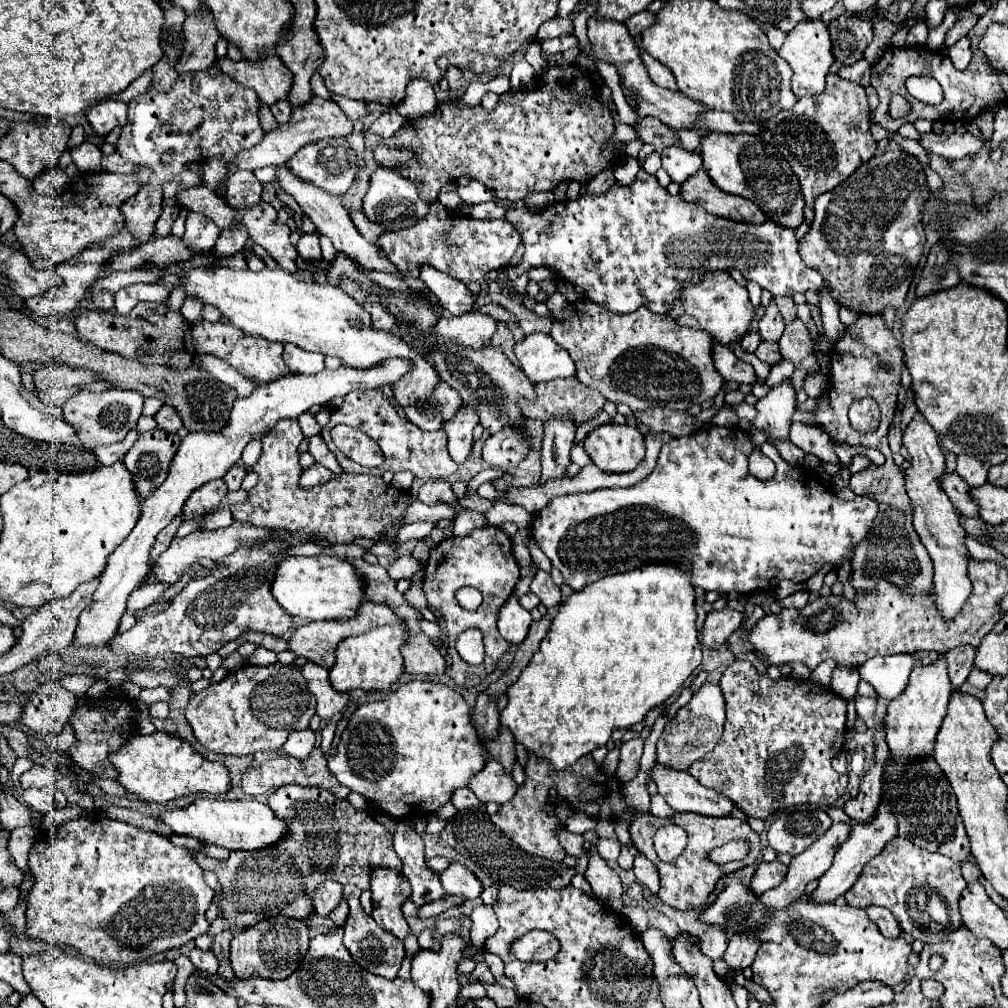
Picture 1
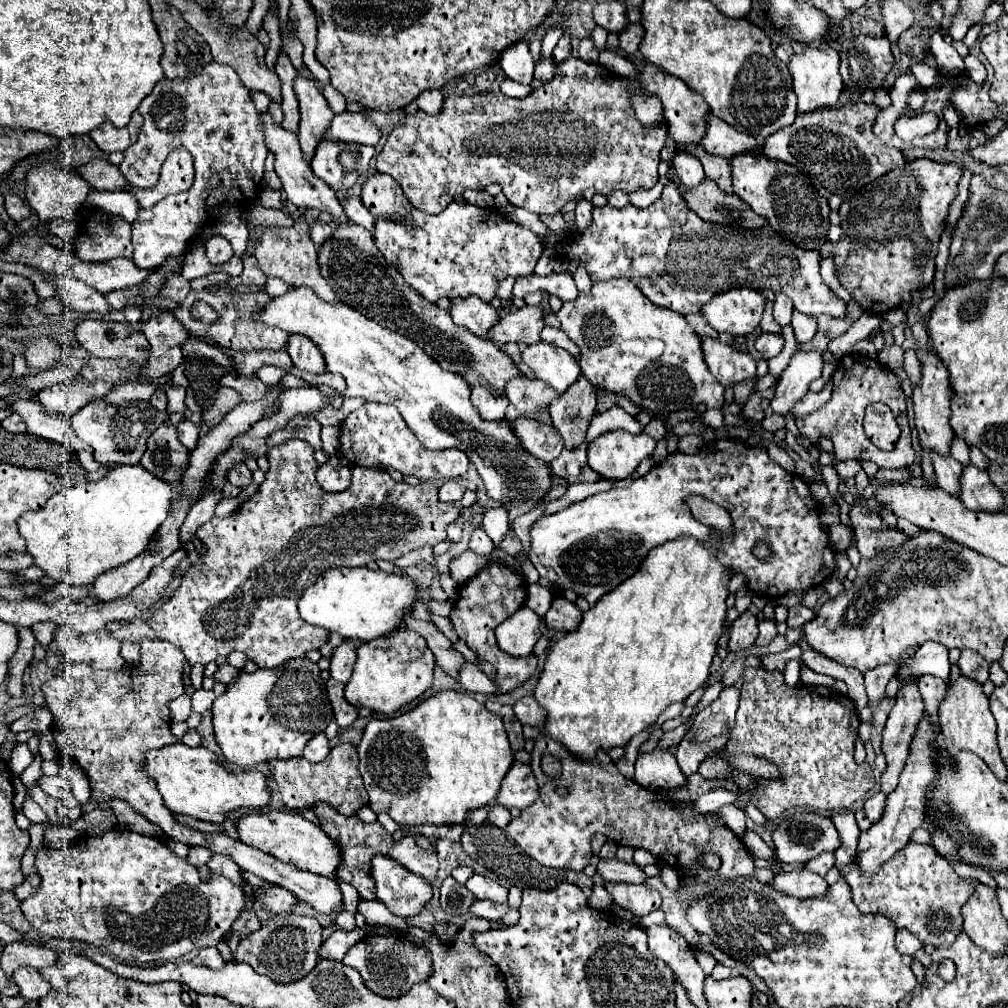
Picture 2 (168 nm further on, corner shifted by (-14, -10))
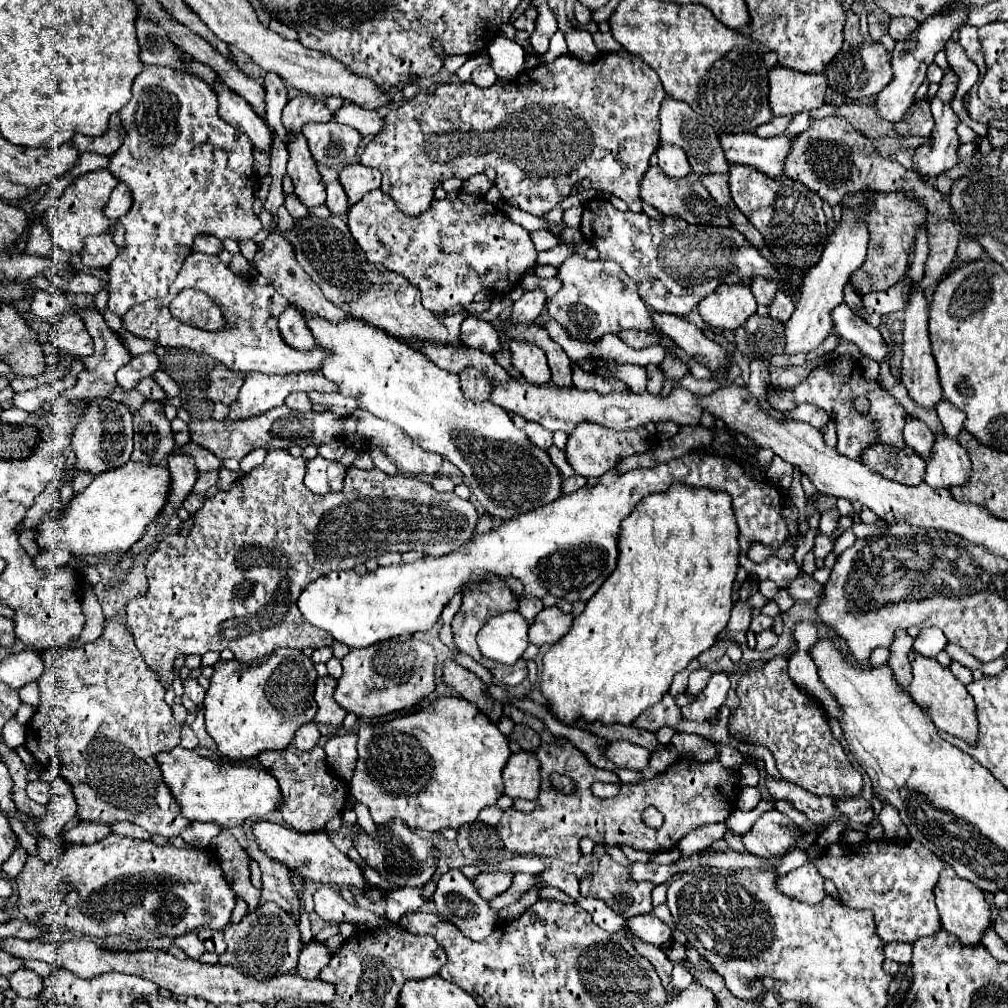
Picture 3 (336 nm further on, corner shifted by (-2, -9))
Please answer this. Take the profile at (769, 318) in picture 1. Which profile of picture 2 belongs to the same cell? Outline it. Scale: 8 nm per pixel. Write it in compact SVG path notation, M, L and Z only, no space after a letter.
M776 295L776 299L774 299L774 321L780 327L786 327L786 325L790 325L790 319L792 319L792 301L786 295Z

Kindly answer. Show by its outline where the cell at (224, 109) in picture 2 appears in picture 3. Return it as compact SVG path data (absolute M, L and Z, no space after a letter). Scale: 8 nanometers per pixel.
M146 66L132 84L130 102L118 110L126 138L120 150L110 156L110 172L116 180L124 182L134 196L132 208L120 218L120 224L126 230L126 246L108 268L108 308L118 316L140 302L164 298L168 294L168 288L176 280L182 262L192 252L192 242L196 236L212 234L220 240L230 238L242 242L250 240L262 230L262 224L252 210L256 192L252 142L244 132L226 124L216 114L216 106L216 94L202 78L180 74L178 70L168 70L162 66Z

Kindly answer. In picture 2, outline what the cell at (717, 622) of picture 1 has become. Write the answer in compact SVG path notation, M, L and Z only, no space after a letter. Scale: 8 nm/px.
M746 611L730 627L728 651L738 653L742 649L748 649L756 641L756 637L758 637L758 619Z

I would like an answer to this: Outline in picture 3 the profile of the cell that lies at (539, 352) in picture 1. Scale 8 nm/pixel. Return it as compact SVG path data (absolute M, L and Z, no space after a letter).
M510 340L512 364L514 368L532 384L544 384L550 380L550 368L546 362L546 354L532 342Z

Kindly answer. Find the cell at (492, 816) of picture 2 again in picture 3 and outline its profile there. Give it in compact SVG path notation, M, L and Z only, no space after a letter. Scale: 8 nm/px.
M490 806L480 812L480 820L486 822L488 826L496 826L500 822L500 816L502 816L502 810L498 806Z

